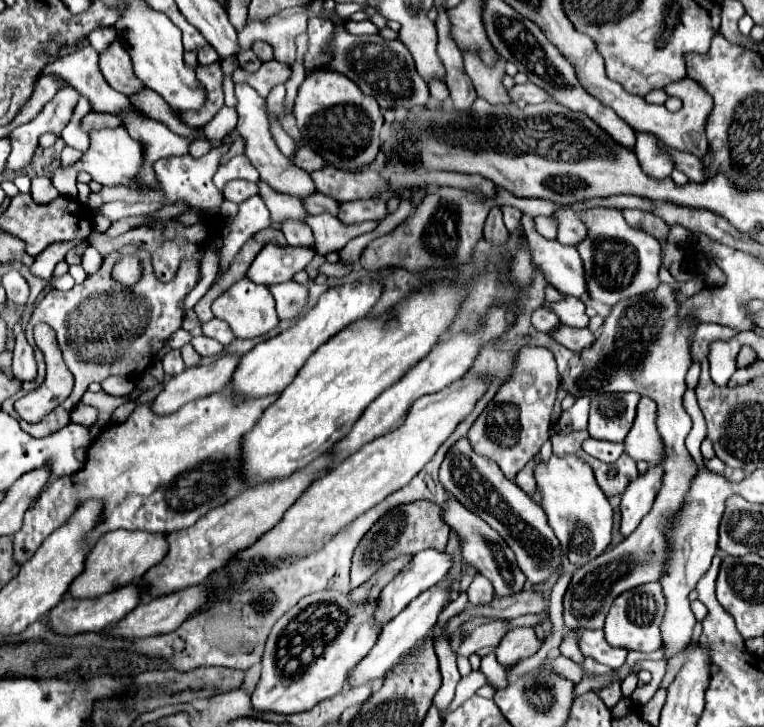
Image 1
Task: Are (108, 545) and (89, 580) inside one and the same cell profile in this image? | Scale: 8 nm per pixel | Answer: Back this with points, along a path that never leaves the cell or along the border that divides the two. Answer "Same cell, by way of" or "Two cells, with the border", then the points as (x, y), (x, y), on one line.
Same cell, by way of (100, 564)

